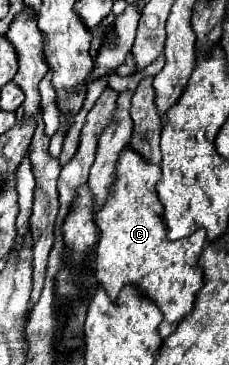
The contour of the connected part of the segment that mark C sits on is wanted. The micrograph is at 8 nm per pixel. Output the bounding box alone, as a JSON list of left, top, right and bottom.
[95,146,207,338]

